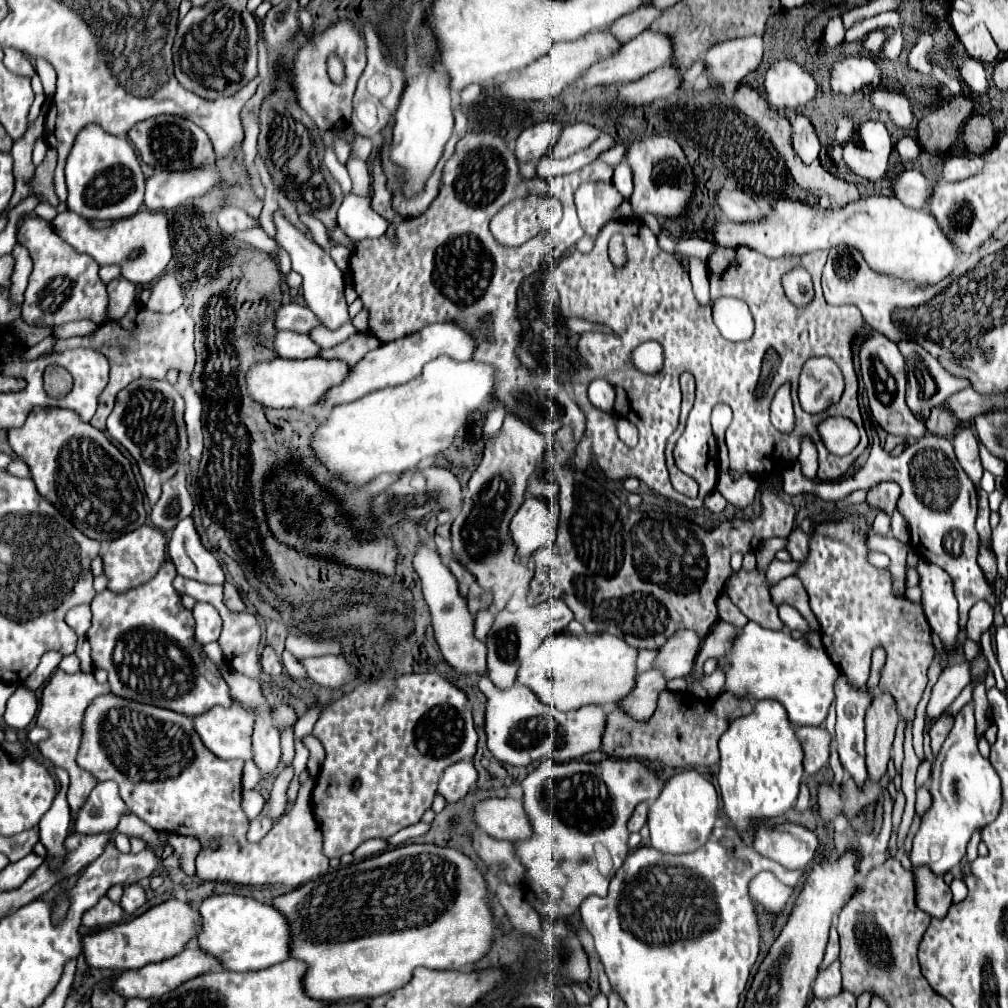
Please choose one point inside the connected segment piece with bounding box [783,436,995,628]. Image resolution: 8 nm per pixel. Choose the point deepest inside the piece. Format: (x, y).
(939, 502)

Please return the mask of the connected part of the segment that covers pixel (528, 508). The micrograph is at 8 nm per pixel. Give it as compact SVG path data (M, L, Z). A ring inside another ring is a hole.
M527 496L519 512L513 516L509 530L519 556L527 560L527 556L537 548L555 542L557 508L543 498Z

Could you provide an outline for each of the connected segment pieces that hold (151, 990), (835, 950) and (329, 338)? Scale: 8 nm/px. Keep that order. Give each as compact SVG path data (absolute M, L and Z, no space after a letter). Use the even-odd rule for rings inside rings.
M191 944L181 954L177 954L175 958L169 958L169 960L163 960L163 962L155 962L155 964L147 964L147 966L139 968L139 970L127 970L127 972L123 972L115 980L113 988L121 996L125 996L125 998L159 998L159 996L169 994L171 990L179 988L189 978L213 972L213 970L221 970L221 960L213 958L207 952L203 952L197 944Z
M833 924L829 930L829 942L827 942L827 950L825 950L825 958L823 958L821 968L829 966L833 960L837 960L837 956L839 956L839 936L837 936L837 928Z
M351 322L343 325L339 330L327 330L327 328L315 328L309 332L311 338L315 338L315 342L319 342L319 346L323 348L331 348L335 344L345 342L347 338L357 333L356 328Z

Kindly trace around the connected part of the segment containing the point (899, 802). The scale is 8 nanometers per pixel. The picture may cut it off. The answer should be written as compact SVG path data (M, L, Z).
M898 790L894 804L894 810L892 812L892 822L893 822L892 832L896 831L901 823L905 803L906 799L902 790Z

